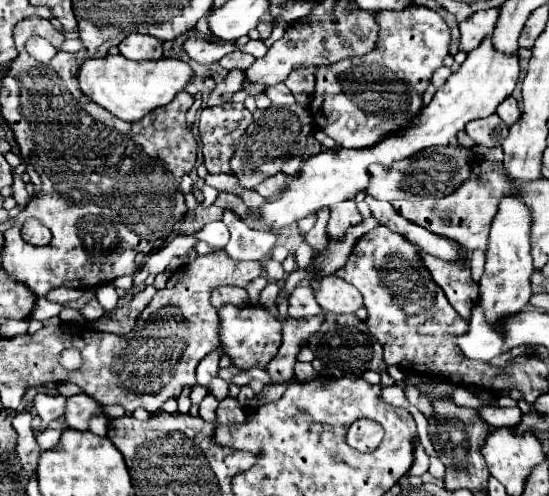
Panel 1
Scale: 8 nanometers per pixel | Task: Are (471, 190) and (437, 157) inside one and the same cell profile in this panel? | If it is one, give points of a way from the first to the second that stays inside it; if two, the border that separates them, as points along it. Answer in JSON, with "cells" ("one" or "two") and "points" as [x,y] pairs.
{"cells":"two","points":[[391,202],[395,200],[413,201],[415,199],[447,197],[450,193],[457,191],[466,181],[470,180],[472,176],[472,156]]}

